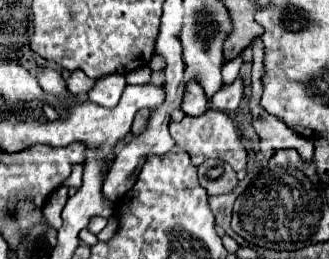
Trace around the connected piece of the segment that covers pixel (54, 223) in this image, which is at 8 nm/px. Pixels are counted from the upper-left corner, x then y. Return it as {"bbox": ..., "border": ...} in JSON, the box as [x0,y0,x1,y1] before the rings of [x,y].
{"bbox":[43,186,67,228],"border":[[[59,186],[57,190],[53,190],[51,192],[51,196],[47,198],[47,202],[45,202],[45,206],[43,206],[43,218],[47,220],[47,224],[51,226],[51,228],[59,228],[61,226],[61,210],[63,210],[63,206],[65,206],[65,202],[67,202],[67,186]]]}

